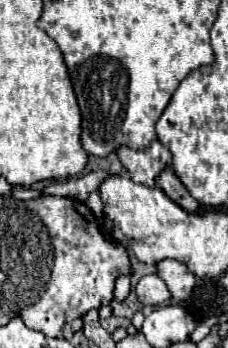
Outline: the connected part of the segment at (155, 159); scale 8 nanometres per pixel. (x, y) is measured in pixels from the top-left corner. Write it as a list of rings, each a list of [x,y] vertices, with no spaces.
[[[157,141],[143,151],[119,147],[117,155],[119,155],[123,167],[129,171],[129,177],[147,187],[153,187],[159,171],[171,163],[171,153]]]

